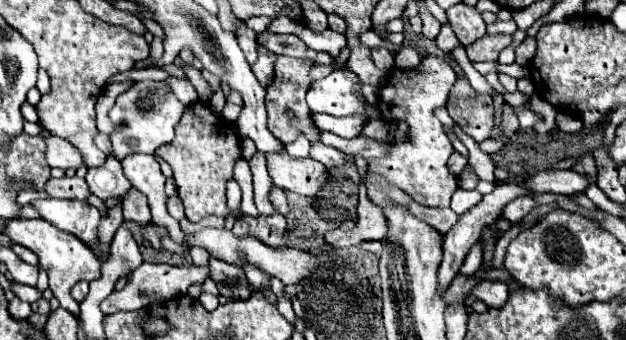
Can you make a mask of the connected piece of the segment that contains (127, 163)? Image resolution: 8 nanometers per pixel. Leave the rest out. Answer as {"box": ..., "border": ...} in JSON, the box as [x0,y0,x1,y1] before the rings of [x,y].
{"box":[122,154,184,244],"border":[[[130,154],[122,160],[122,168],[130,184],[140,190],[146,198],[151,211],[152,222],[167,229],[169,236],[177,244],[184,241],[179,222],[172,218],[167,211],[167,196],[165,194],[166,178],[154,160],[148,154]]]}

